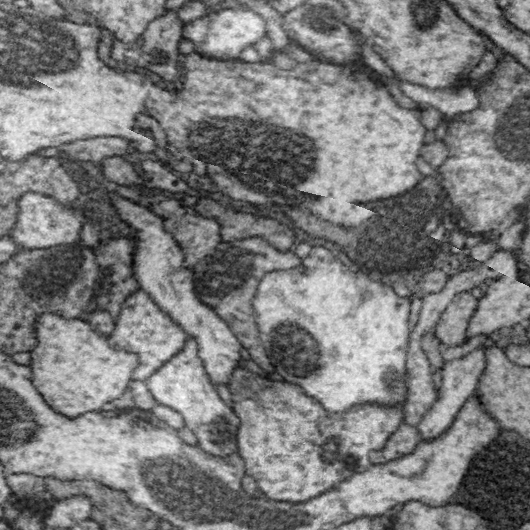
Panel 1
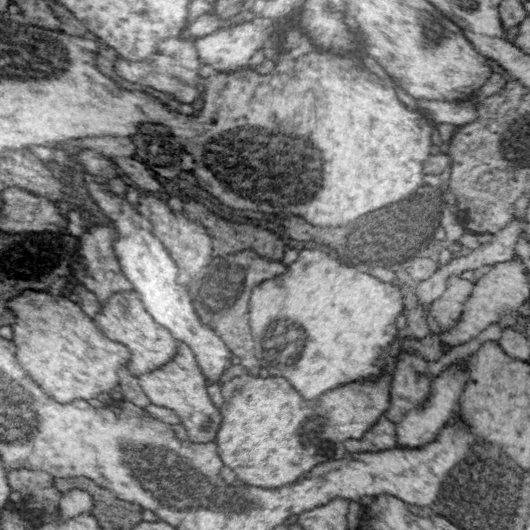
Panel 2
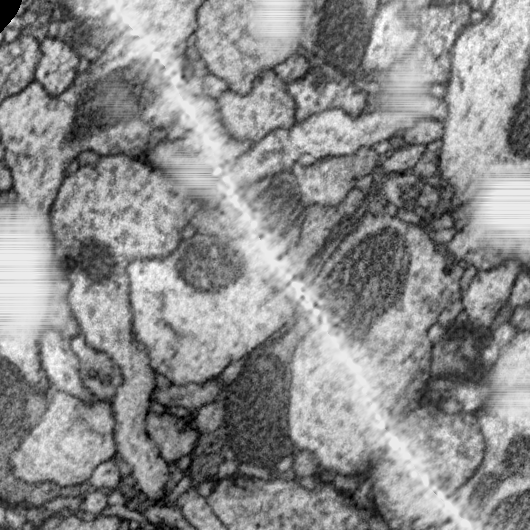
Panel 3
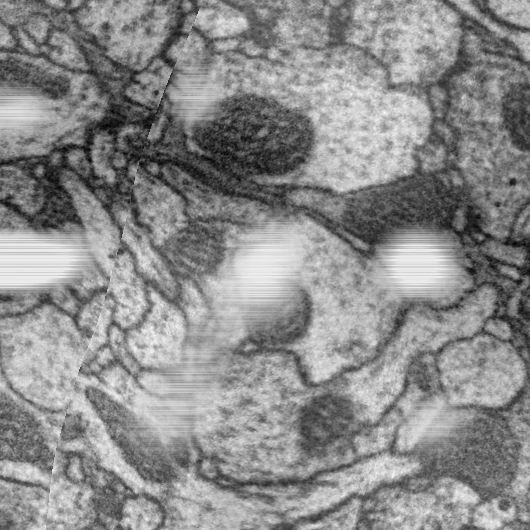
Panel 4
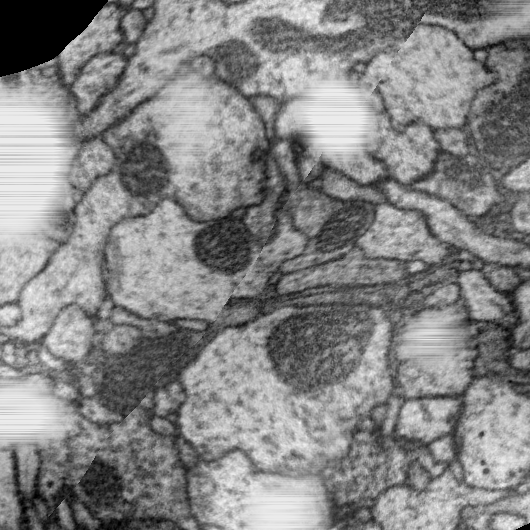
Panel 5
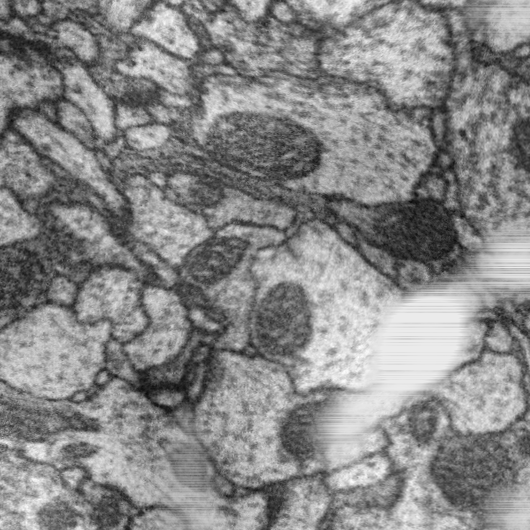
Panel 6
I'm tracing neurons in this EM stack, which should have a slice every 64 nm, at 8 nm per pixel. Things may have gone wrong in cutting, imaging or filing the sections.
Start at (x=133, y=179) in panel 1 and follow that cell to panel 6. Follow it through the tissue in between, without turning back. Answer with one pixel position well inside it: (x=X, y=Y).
(x=71, y=119)

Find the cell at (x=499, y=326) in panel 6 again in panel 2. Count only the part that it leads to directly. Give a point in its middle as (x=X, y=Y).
(x=514, y=343)

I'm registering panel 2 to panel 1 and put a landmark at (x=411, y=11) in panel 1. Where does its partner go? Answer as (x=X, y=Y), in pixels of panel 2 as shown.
(x=420, y=22)

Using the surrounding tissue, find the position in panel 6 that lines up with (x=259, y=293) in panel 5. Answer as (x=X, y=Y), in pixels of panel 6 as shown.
(x=312, y=220)

